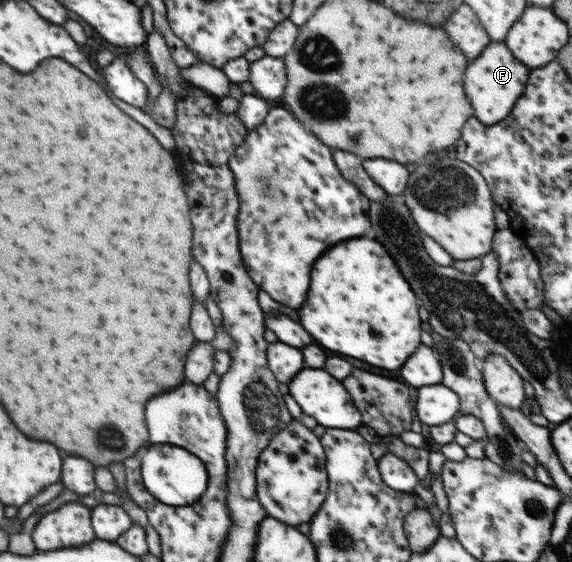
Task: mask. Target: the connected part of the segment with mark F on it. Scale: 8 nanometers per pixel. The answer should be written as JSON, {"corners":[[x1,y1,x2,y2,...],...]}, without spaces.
{"corners":[[492,41,480,55,479,59,475,58,473,63,469,63,469,79,465,79,465,87,469,87,469,95,473,95,473,107,477,107,477,119,481,119,481,124,499,123,511,113,515,102,524,92,529,72,531,68,516,58,513,51,505,41]]}

